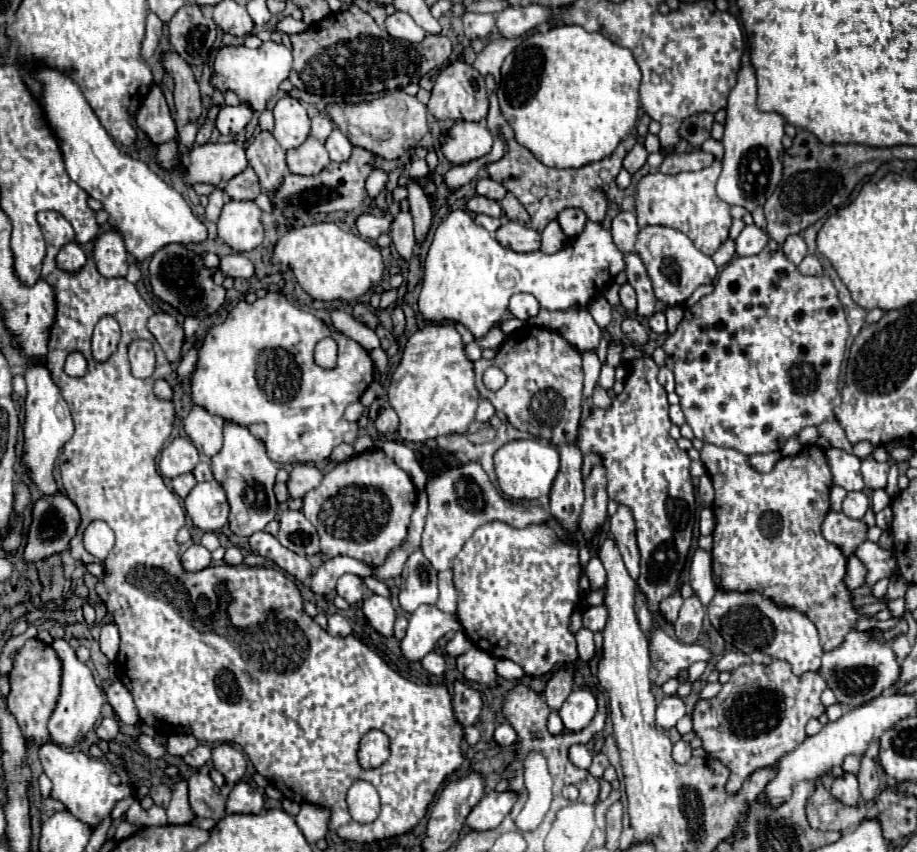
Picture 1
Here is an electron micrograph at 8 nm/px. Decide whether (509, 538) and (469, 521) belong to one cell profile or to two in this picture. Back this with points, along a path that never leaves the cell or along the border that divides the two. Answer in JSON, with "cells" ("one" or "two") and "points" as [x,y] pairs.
{"cells":"two","points":[[456,559],[465,541],[472,537],[479,527],[487,523],[503,522],[517,529],[546,524]]}

